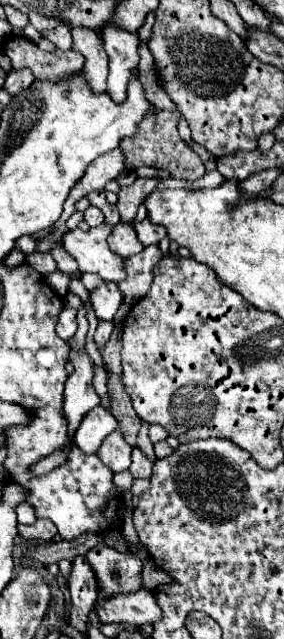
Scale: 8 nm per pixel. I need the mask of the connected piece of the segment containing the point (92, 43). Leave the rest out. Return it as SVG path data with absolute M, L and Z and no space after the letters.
M79 27L77 31L73 31L73 49L83 53L85 57L85 65L83 65L83 75L89 81L93 91L105 91L105 83L107 83L107 53L103 49L103 39L97 39L97 31L89 31L89 27Z

